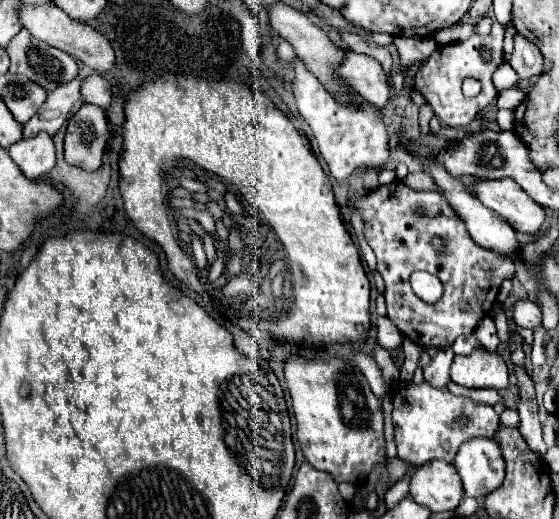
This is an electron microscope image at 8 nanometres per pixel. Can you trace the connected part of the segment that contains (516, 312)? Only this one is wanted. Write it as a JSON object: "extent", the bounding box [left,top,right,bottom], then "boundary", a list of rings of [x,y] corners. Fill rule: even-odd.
{"extent":[511,300,541,330],"boundary":[[[531,300],[513,302],[511,312],[513,312],[513,320],[515,320],[517,326],[523,326],[523,328],[529,328],[529,330],[541,326],[541,310]]]}

